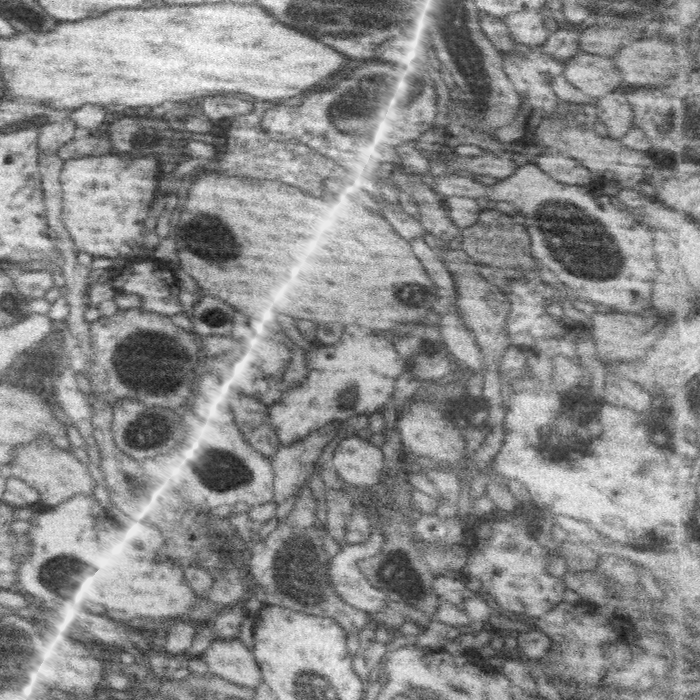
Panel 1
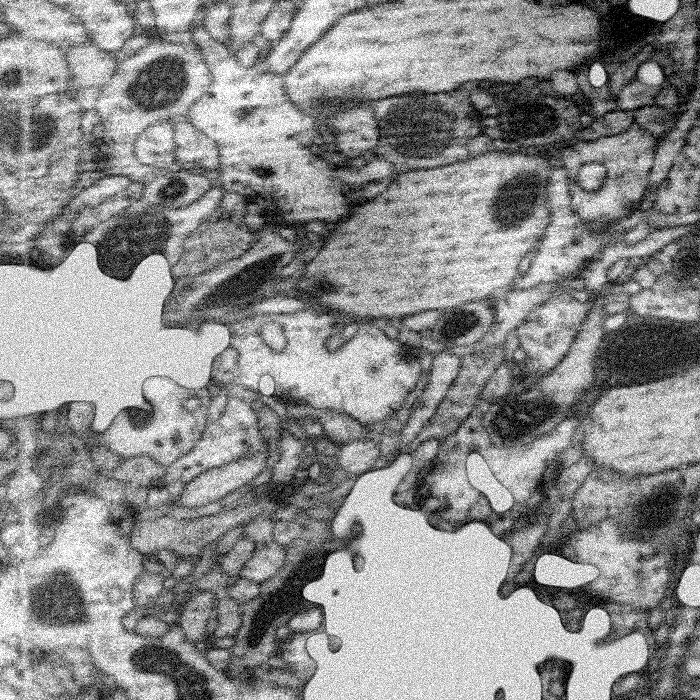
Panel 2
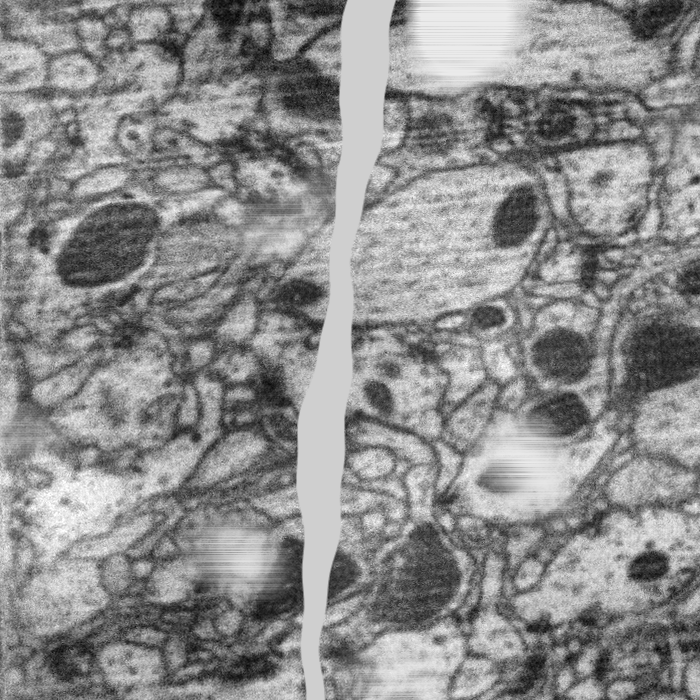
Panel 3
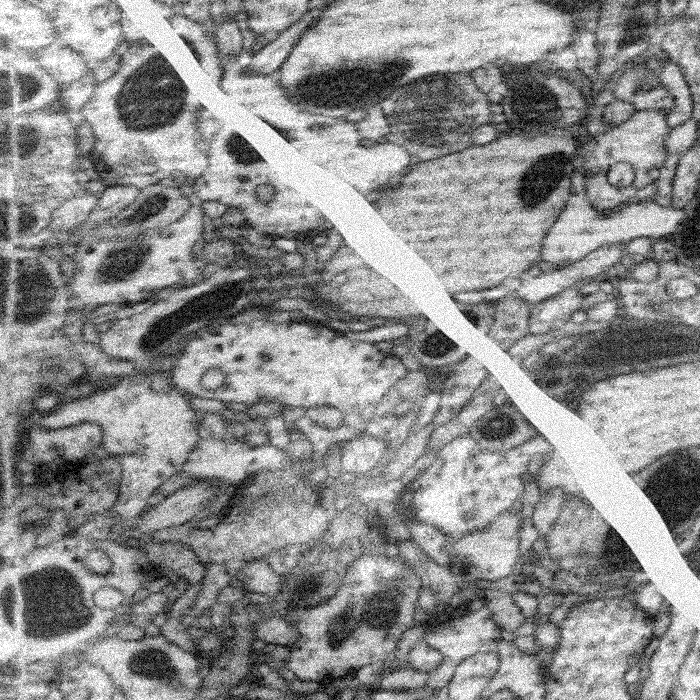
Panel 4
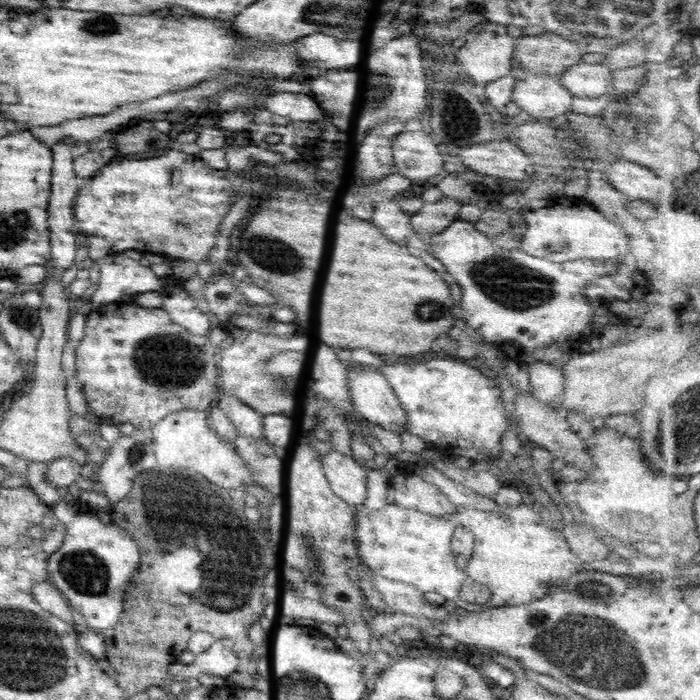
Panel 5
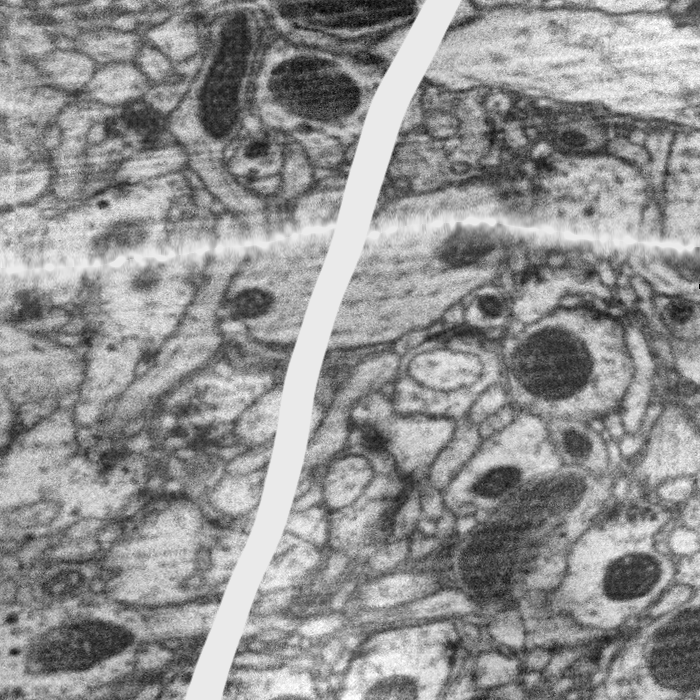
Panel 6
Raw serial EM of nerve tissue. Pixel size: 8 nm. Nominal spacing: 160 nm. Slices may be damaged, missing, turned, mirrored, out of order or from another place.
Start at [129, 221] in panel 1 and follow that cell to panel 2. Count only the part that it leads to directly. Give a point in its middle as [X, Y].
[629, 156]

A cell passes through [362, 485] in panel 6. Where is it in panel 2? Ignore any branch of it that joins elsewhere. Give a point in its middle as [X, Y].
[354, 458]

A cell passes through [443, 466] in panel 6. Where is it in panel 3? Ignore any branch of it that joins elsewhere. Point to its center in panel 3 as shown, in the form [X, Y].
[463, 428]

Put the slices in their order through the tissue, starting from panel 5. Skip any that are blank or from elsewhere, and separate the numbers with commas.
5, 6, 1, 3, 2, 4

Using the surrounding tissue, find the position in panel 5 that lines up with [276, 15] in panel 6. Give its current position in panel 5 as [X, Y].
[396, 19]

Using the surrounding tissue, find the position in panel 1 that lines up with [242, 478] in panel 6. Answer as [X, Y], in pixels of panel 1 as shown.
[437, 475]

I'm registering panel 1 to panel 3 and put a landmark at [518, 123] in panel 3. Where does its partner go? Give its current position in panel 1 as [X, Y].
[193, 130]

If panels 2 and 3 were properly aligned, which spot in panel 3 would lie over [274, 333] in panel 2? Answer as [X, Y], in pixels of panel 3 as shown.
[262, 332]

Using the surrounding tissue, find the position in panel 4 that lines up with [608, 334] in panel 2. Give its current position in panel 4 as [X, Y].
[613, 329]

